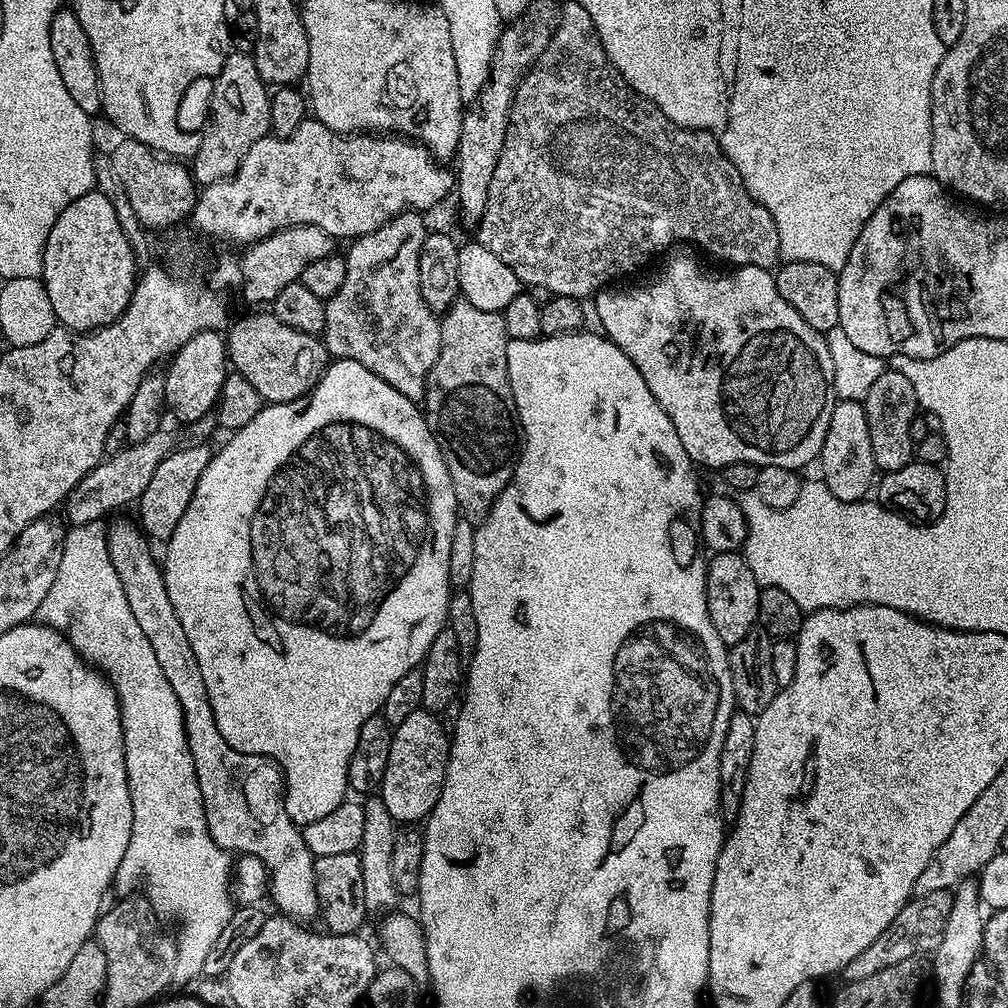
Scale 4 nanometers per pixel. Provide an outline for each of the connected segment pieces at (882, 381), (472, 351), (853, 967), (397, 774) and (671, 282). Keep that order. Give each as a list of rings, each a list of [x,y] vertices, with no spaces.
[[[886,370],[878,374],[870,394],[862,401],[866,414],[866,426],[870,426],[870,450],[874,450],[874,462],[881,473],[902,470],[913,463],[914,445],[910,438],[910,422],[918,415],[914,386],[904,375]]]
[[[457,298],[448,307],[447,312],[443,313],[440,321],[438,362],[434,362],[430,370],[422,401],[424,418],[428,421],[430,430],[442,450],[442,458],[450,470],[459,515],[474,526],[480,525],[487,518],[492,503],[510,482],[516,469],[518,449],[522,444],[506,362],[508,342],[501,313],[480,310],[477,306],[472,306],[468,300]]]
[[[931,891],[925,896],[913,895],[894,918],[894,922],[890,922],[890,926],[886,926],[886,930],[882,930],[882,934],[878,934],[878,938],[874,938],[874,942],[870,942],[862,954],[858,954],[858,958],[850,958],[850,962],[842,969],[842,976],[845,976],[843,979],[849,982],[869,978],[870,974],[885,970],[888,966],[920,958],[923,952],[935,952],[938,942],[942,942],[942,934],[946,934],[946,918],[950,918],[951,909],[951,891]]]
[[[421,710],[410,714],[406,722],[395,725],[390,742],[390,762],[382,778],[378,795],[398,822],[420,822],[432,812],[444,785],[448,765],[450,732],[437,713]]]
[[[676,256],[664,269],[660,272],[657,280],[652,280],[649,284],[636,284],[633,288],[616,288],[620,286],[612,286],[607,290],[601,290],[595,293],[596,300],[596,316],[600,319],[603,335],[613,340],[622,350],[622,354],[626,354],[626,358],[630,358],[630,362],[634,362],[634,366],[638,366],[638,374],[642,374],[642,378],[646,378],[646,386],[650,386],[650,394],[654,394],[654,398],[658,398],[658,402],[662,406],[662,410],[666,410],[666,414],[670,418],[670,422],[674,422],[674,430],[678,430],[678,438],[682,438],[682,446],[686,450],[686,454],[692,460],[693,465],[701,466],[705,464],[708,468],[719,470],[725,468],[730,462],[750,462],[757,466],[786,466],[787,468],[803,469],[803,464],[808,464],[817,459],[822,450],[822,442],[826,438],[826,430],[830,426],[830,414],[836,405],[836,391],[834,390],[834,362],[830,362],[830,350],[828,349],[827,339],[821,333],[815,332],[810,326],[806,326],[806,322],[802,322],[802,314],[798,314],[798,310],[794,310],[794,306],[790,306],[790,302],[786,302],[786,298],[782,298],[782,294],[778,294],[778,286],[776,285],[775,275],[769,269],[759,268],[758,266],[746,266],[745,268],[736,266],[725,276],[712,277],[710,273],[704,272],[704,268],[692,256]]]

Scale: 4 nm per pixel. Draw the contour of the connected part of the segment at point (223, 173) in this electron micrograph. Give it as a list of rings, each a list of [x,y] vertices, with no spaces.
[[[229,51],[222,70],[214,78],[209,118],[200,132],[200,145],[191,157],[190,171],[197,185],[230,178],[238,170],[250,146],[270,132],[270,88],[258,74],[254,58],[247,52]]]

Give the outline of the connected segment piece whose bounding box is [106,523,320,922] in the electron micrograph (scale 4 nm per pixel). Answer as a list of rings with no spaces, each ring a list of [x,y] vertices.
[[[116,524],[107,529],[110,560],[114,562],[114,570],[122,582],[134,619],[154,649],[162,674],[166,674],[174,694],[178,694],[178,706],[182,706],[186,738],[198,774],[198,790],[202,790],[208,833],[230,854],[262,858],[270,881],[270,900],[280,907],[277,909],[283,915],[291,916],[297,922],[308,922],[320,911],[314,874],[316,857],[307,848],[301,829],[288,819],[284,805],[286,785],[281,769],[267,758],[245,756],[222,738],[222,730],[218,730],[214,722],[214,710],[210,706],[210,694],[206,694],[206,682],[202,679],[198,658],[194,658],[186,630],[182,630],[170,594],[166,594],[161,565],[157,557],[156,560],[152,557],[153,545],[143,531],[132,524]]]

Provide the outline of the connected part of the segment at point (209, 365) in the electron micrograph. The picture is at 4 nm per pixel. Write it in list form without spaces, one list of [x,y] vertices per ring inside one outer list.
[[[199,332],[171,357],[165,378],[165,402],[170,416],[191,426],[205,419],[220,403],[224,379],[230,371],[228,345],[220,332]]]

